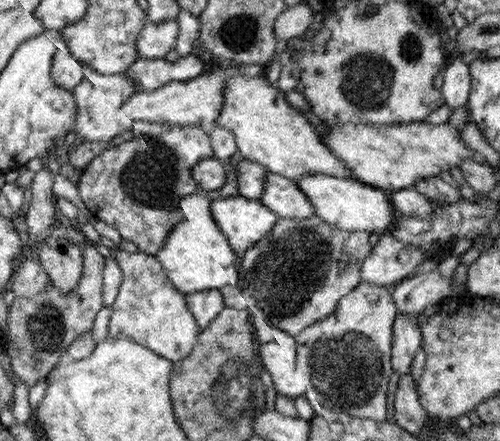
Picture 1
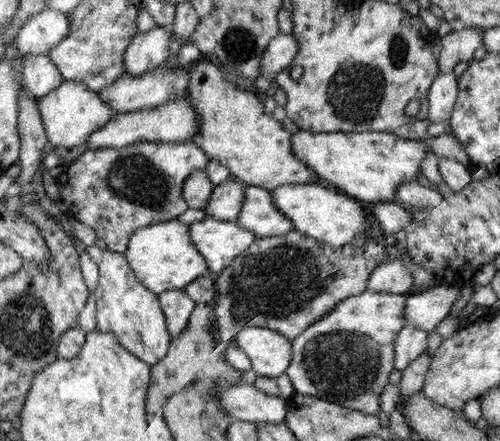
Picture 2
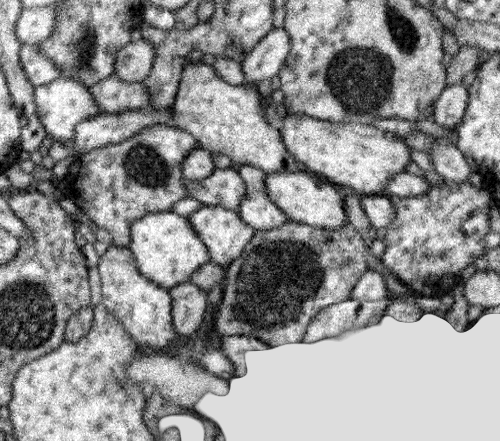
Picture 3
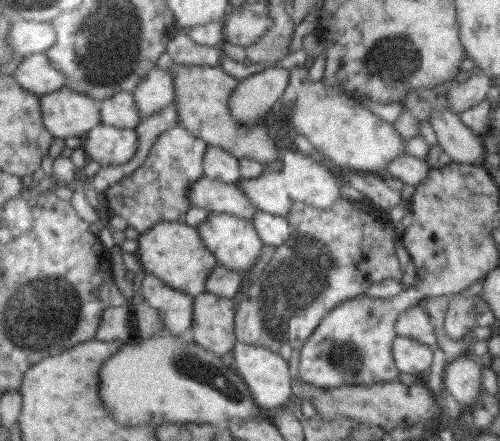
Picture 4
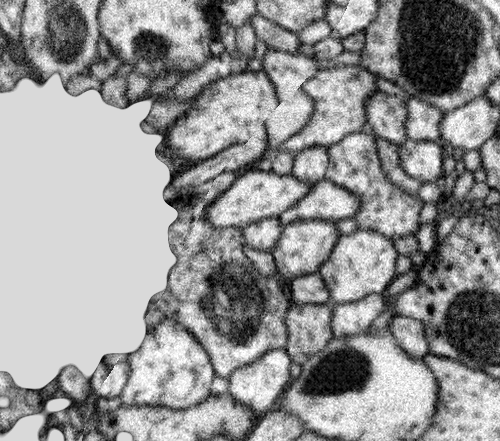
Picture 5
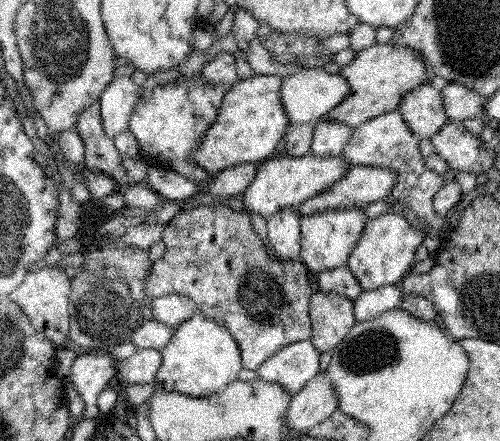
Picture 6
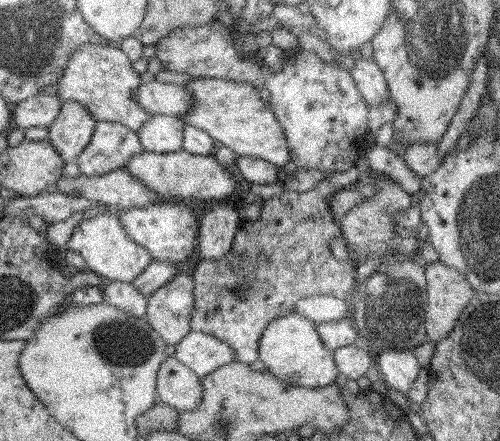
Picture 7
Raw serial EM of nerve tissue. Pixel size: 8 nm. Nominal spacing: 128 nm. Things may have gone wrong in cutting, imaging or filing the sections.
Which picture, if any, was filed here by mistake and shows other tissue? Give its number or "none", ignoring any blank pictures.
none

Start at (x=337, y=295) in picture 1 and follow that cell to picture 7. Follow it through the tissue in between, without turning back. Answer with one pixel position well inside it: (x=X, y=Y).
(x=290, y=254)

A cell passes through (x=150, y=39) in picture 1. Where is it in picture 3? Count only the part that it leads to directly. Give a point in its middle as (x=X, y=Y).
(x=133, y=63)

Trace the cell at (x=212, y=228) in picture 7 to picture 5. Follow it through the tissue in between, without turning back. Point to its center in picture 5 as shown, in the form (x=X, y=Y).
(x=262, y=236)

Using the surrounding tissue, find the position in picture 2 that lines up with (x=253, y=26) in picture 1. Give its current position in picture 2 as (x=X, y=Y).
(x=257, y=41)

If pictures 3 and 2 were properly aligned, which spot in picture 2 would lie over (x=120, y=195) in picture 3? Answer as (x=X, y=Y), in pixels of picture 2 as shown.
(x=110, y=205)

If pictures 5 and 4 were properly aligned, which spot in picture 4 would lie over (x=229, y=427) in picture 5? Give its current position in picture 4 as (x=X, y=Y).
(x=282, y=423)

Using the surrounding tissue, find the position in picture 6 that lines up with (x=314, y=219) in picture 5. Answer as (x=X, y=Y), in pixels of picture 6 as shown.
(x=324, y=207)

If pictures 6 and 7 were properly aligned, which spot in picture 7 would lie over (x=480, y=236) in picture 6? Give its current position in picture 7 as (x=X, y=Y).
(x=22, y=243)

